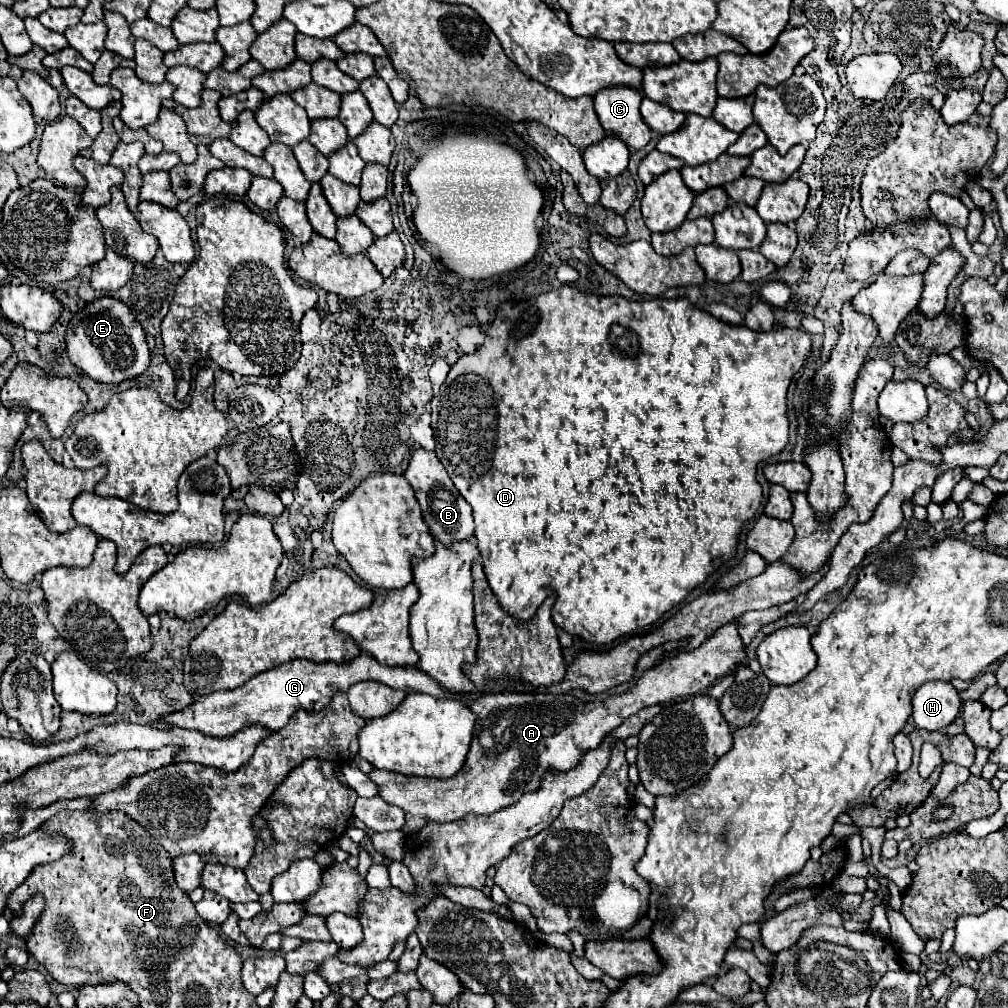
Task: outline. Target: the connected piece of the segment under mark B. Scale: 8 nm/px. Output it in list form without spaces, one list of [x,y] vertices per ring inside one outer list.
[[[416,450],[410,458],[408,470],[404,474],[404,478],[410,482],[414,496],[422,508],[422,516],[424,522],[430,528],[430,534],[436,542],[442,542],[444,546],[450,546],[454,542],[464,542],[470,540],[474,536],[474,520],[472,520],[472,510],[470,504],[458,494],[456,486],[452,484],[448,472],[444,470],[444,466],[440,464],[440,460],[436,458],[434,452],[428,450]]]

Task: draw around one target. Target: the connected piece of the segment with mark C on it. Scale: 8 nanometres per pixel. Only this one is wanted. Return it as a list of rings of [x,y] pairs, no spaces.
[[[606,88],[594,96],[594,108],[606,136],[616,136],[634,150],[650,142],[650,128],[642,122],[640,102],[642,94],[634,88]]]

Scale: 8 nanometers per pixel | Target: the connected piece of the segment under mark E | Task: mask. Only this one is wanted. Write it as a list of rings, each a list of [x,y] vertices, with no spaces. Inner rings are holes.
[[[106,296],[86,304],[78,316],[80,318],[76,320],[74,340],[68,342],[66,352],[70,356],[70,362],[78,366],[86,376],[96,382],[120,384],[146,372],[146,366],[150,364],[146,334],[124,302]]]

